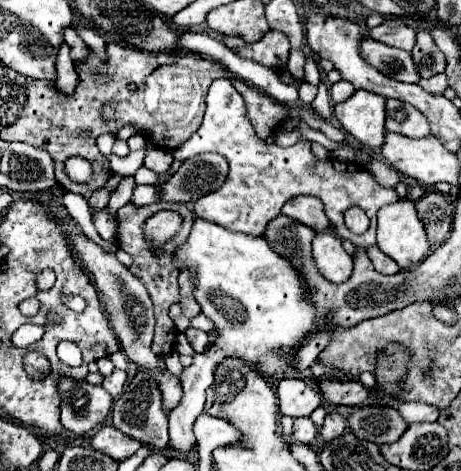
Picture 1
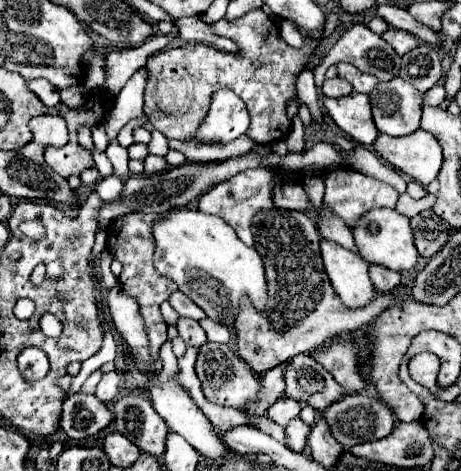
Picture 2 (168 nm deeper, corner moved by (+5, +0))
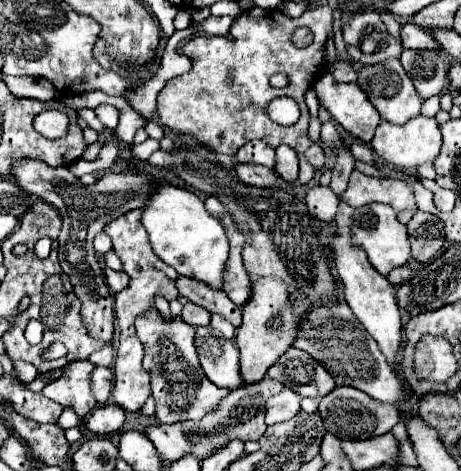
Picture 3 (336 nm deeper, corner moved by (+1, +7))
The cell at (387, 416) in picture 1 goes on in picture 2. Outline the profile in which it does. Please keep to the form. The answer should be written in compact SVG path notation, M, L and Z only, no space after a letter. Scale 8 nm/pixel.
M345 394L339 402L331 404L323 412L323 418L331 426L331 432L333 432L335 440L339 444L343 444L345 448L351 448L355 444L381 440L381 438L389 436L393 432L393 428L395 428L395 420L393 420L393 414L391 414L389 406L383 404L377 398L367 396L367 394Z

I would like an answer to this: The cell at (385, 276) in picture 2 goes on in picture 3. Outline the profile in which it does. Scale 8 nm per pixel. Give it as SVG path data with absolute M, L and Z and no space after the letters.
M401 265L401 267L393 269L393 271L387 275L387 279L389 279L393 285L401 285L401 283L409 281L411 277L413 277L413 269L407 267L407 265Z

